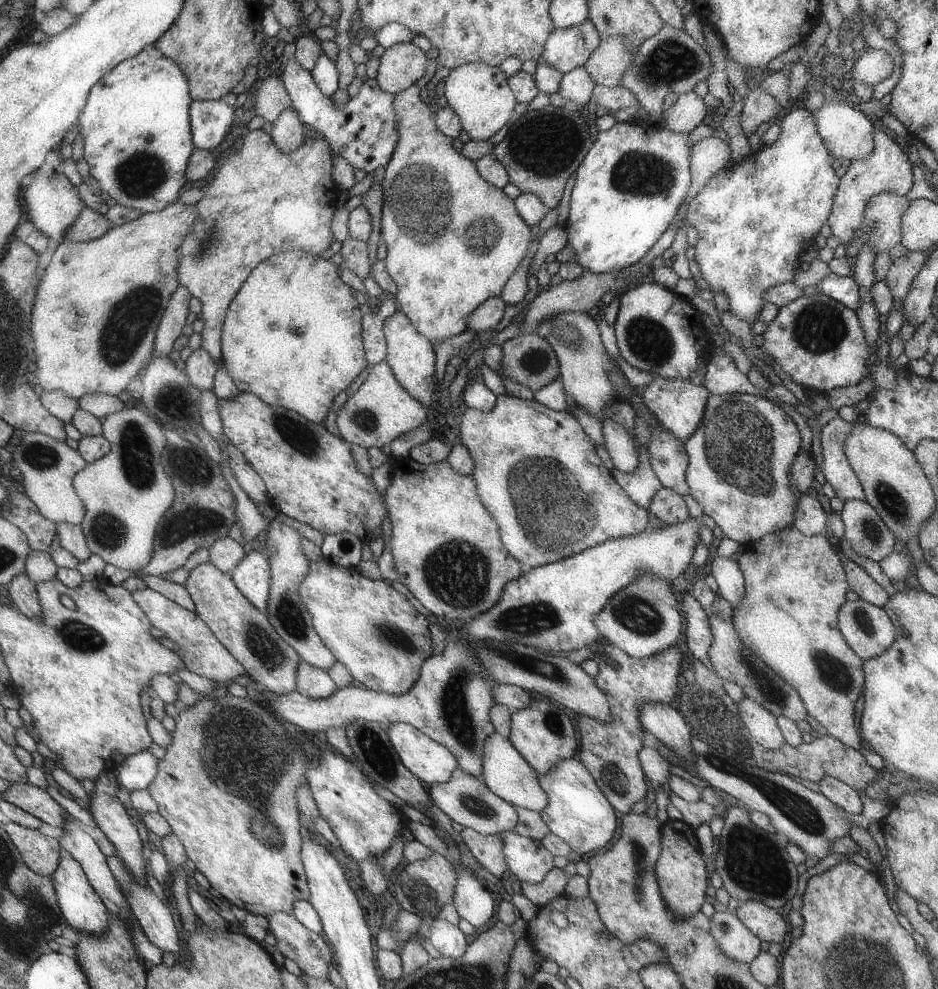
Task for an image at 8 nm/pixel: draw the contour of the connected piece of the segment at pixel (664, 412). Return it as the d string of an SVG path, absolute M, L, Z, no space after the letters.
M655 375L648 386L643 386L640 395L642 404L648 408L650 413L654 414L654 418L660 426L684 443L693 436L702 421L709 393L702 384L700 386L693 385L689 378L680 381L679 379L663 379Z

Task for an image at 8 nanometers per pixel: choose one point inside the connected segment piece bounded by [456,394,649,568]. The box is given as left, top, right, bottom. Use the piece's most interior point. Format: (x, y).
(536, 472)

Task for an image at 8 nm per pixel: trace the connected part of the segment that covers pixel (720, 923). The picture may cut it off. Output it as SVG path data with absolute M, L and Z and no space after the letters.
M715 911L710 923L714 941L730 959L750 963L759 952L761 940L734 913Z

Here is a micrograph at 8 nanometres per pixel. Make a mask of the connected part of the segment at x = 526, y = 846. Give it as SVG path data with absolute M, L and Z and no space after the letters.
M513 832L497 834L502 838L502 851L509 872L519 881L538 883L552 869L553 856L541 844L527 837L520 837Z

